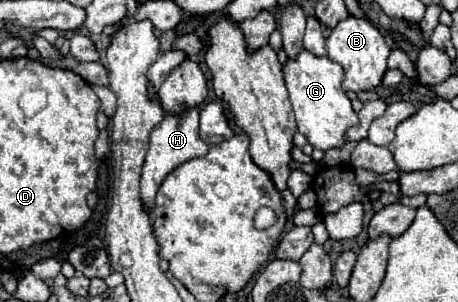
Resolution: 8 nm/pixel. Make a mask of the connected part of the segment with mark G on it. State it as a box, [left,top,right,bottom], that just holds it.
[284,50,358,150]

